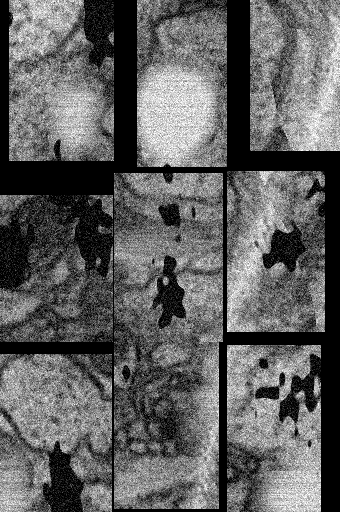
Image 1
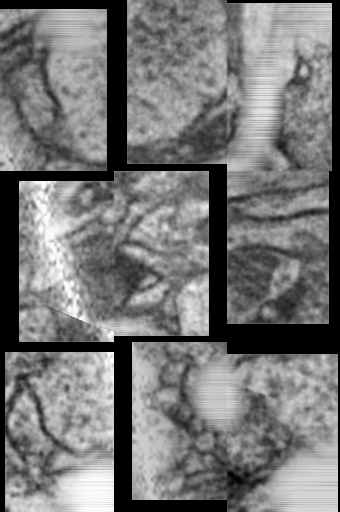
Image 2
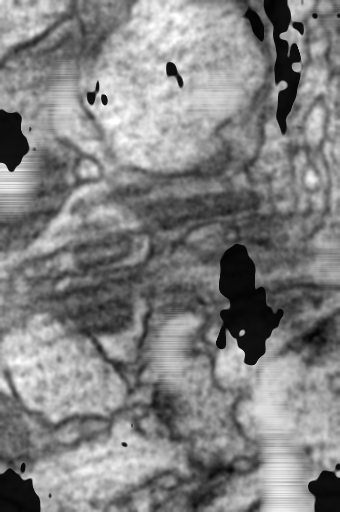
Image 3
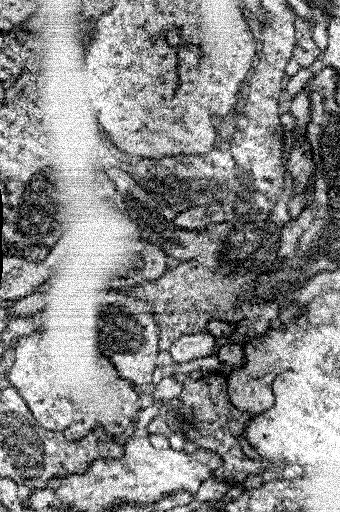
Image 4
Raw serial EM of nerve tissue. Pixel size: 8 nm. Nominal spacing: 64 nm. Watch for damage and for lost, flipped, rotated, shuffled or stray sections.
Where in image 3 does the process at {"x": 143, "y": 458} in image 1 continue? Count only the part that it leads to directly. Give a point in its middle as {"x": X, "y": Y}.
{"x": 73, "y": 486}

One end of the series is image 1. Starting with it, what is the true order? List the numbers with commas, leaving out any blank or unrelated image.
1, 4, 3, 2

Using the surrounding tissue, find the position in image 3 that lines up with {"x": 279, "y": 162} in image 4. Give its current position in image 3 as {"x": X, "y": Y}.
{"x": 293, "y": 179}

